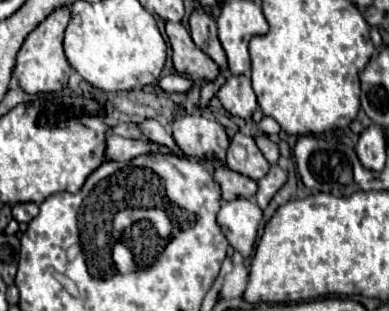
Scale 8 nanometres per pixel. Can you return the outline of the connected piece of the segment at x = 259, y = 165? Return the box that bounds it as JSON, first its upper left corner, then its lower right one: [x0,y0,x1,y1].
[227,133,269,181]

